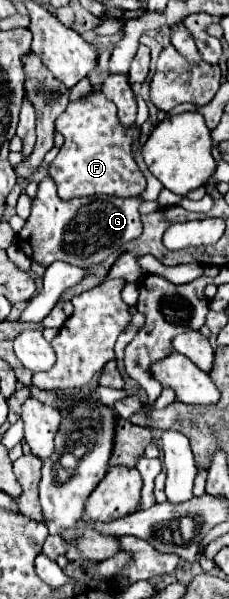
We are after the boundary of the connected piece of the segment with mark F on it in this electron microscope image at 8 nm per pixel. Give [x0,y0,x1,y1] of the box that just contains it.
[49,91,145,201]

